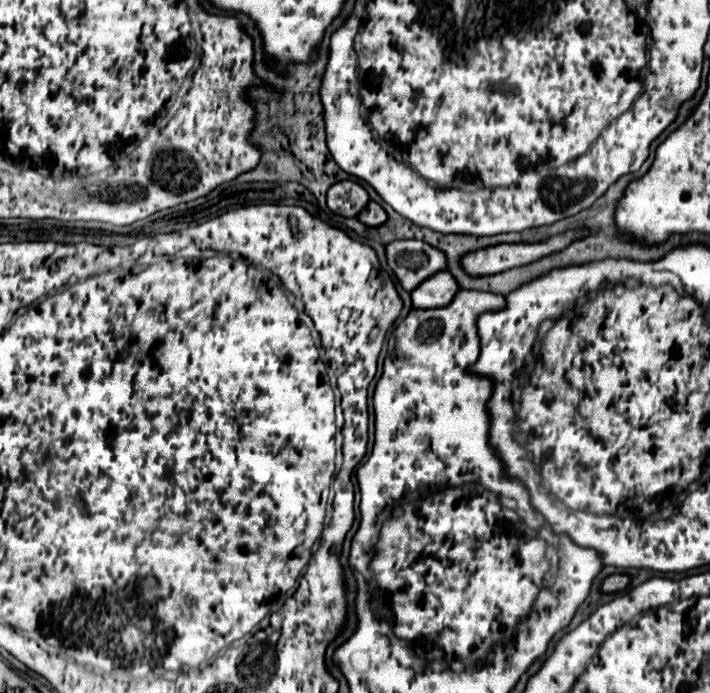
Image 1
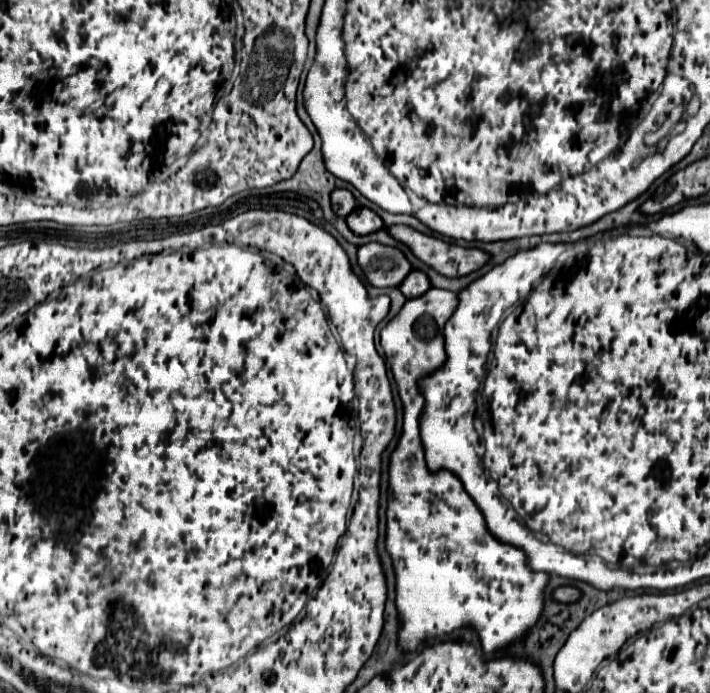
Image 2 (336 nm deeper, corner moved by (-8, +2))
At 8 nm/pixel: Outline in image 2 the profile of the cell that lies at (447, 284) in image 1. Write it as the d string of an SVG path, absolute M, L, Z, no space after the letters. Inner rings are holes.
M412 271L400 285L400 291L404 293L406 299L414 299L424 295L432 285L428 285L428 277L424 277L422 271Z

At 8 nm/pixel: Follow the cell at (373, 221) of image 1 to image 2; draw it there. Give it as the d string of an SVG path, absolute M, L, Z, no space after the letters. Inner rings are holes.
M356 207L348 217L346 217L348 227L356 235L370 235L374 231L380 231L384 227L384 221L368 207Z

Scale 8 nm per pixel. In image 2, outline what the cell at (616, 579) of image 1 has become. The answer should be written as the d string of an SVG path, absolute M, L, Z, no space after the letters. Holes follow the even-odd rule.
M566 585L566 587L558 587L554 591L554 599L556 601L562 601L562 603L572 603L572 601L578 601L580 599L580 591L572 585Z

